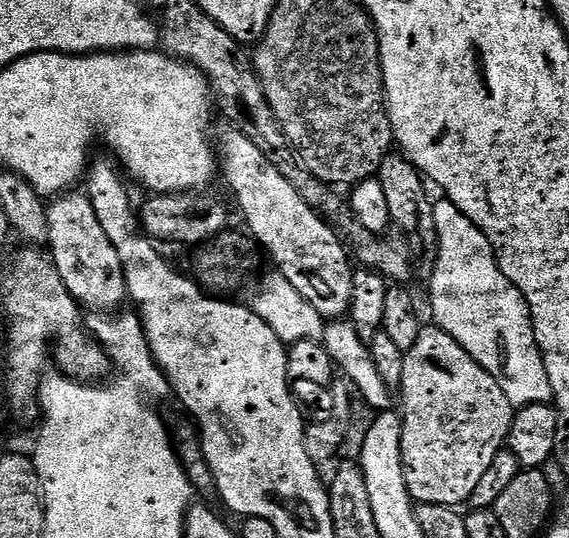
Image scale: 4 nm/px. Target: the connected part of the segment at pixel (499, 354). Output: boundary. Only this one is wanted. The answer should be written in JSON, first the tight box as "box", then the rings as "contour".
{"box":[429,198,553,408],"contour":[[[446,198],[439,200],[434,203],[439,248],[434,272],[429,279],[434,325],[447,332],[485,371],[494,376],[515,408],[548,405],[553,399],[553,389],[546,365],[543,364],[542,352],[535,340],[530,308],[524,296],[498,268],[493,247],[482,230],[459,212],[452,201]]]}

